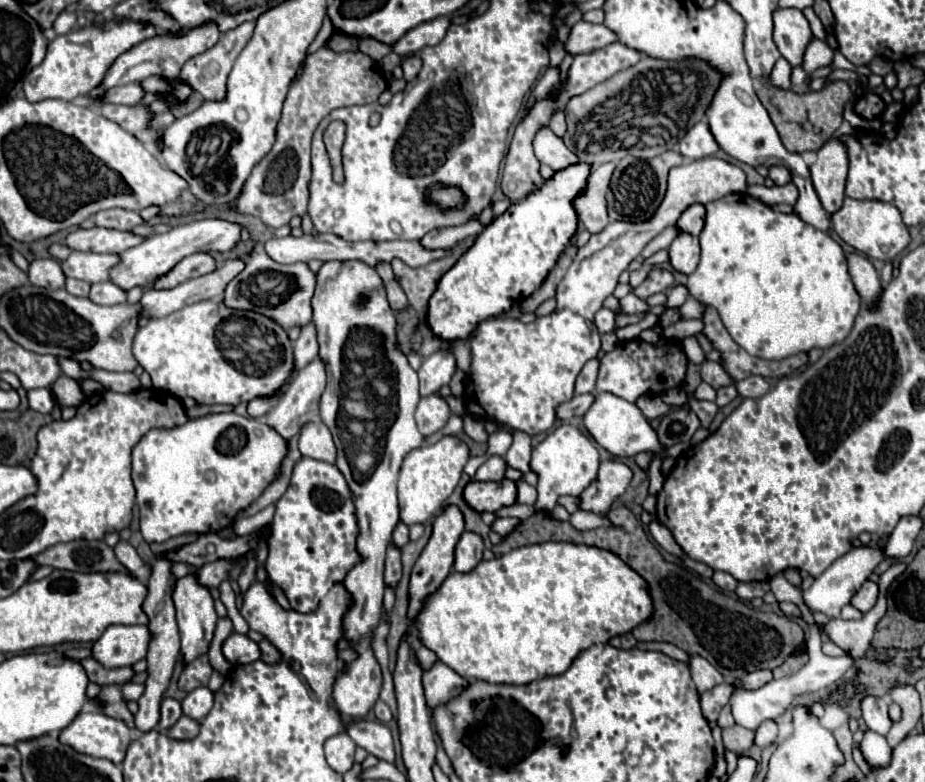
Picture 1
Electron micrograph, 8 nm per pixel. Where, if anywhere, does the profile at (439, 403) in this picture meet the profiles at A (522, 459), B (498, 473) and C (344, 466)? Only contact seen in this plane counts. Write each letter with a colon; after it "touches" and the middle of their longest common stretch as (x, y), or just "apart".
A: apart
B: apart
C: touches (415, 420)

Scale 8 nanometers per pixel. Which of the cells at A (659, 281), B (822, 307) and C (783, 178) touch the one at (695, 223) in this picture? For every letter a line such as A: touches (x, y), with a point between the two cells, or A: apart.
A: apart
B: touches (704, 220)
C: apart

